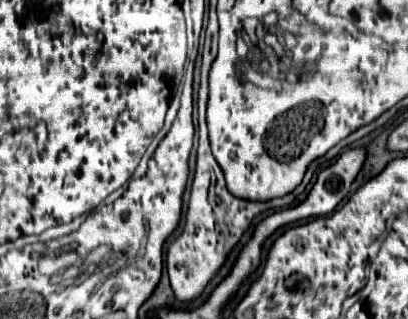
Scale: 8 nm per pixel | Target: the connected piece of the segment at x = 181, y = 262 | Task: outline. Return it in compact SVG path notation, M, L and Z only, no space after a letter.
M200 116L200 136L198 136L198 154L196 154L196 172L192 180L192 190L190 190L190 204L186 210L186 226L180 236L176 236L168 244L166 252L166 270L168 278L172 284L172 290L180 302L188 302L198 298L206 282L212 278L212 274L220 268L220 264L226 260L226 254L232 250L232 246L240 240L242 232L250 226L252 218L258 216L262 210L268 208L278 208L278 206L290 206L298 194L302 194L312 178L312 174L318 168L318 160L310 164L304 180L300 186L296 186L290 194L282 198L272 198L268 202L252 202L252 200L242 200L234 194L228 192L224 174L214 160L208 144L208 134L206 134L206 124L204 118Z

